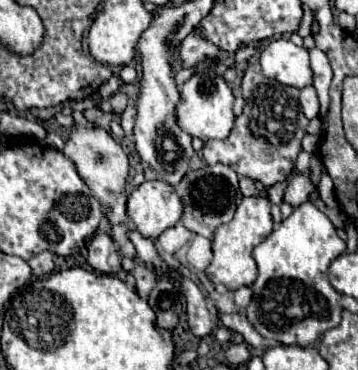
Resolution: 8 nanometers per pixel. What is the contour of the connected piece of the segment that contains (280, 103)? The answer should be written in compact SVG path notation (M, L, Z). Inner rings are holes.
M251 63L243 75L243 115L237 117L235 127L225 139L211 139L203 147L203 159L209 165L229 165L237 175L247 175L271 187L285 181L293 171L297 155L301 153L301 141L307 133L309 119L303 115L299 105L299 89L281 85L279 81L267 79L257 63Z

